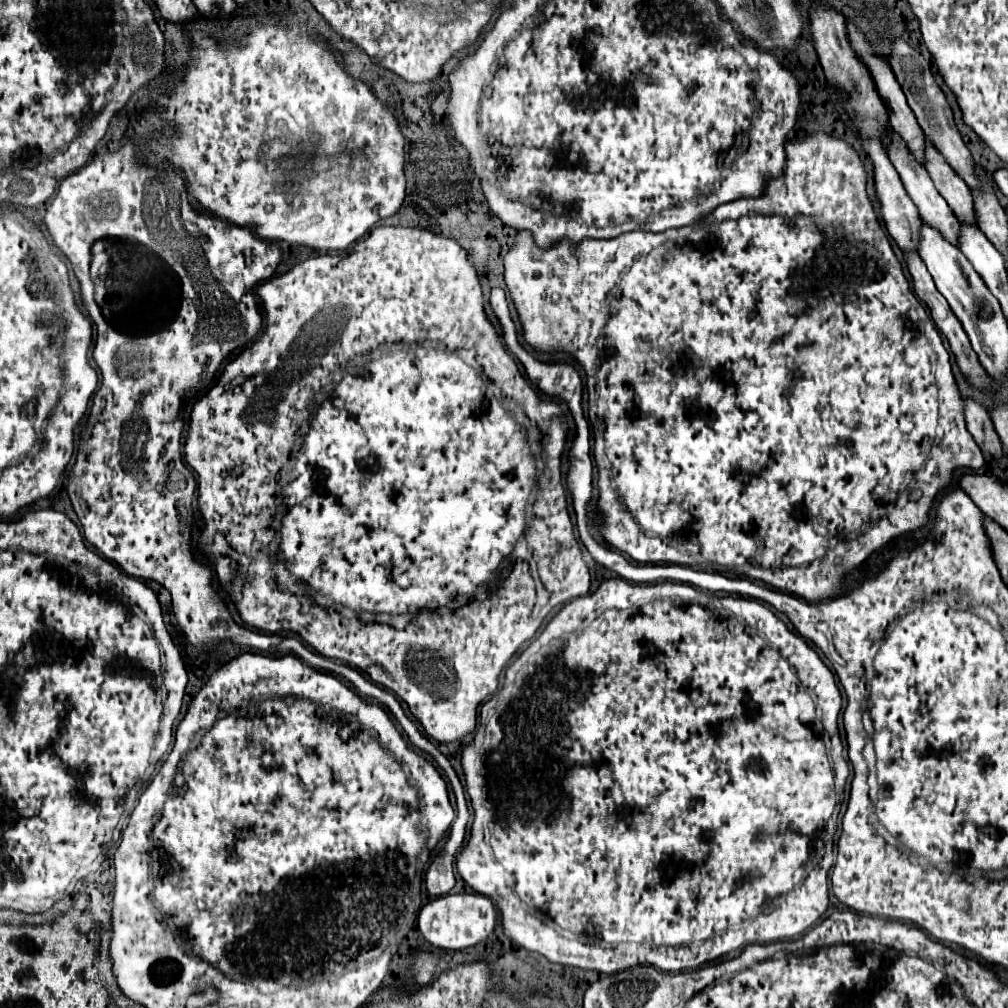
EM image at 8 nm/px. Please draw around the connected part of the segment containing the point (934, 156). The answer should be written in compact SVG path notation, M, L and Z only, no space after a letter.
M924 135L924 143L926 171L940 195L950 203L950 209L954 209L954 213L972 213L972 205L968 205L968 187L964 185L962 177L956 175L942 157L942 153L932 147L934 143L930 141L930 137Z

